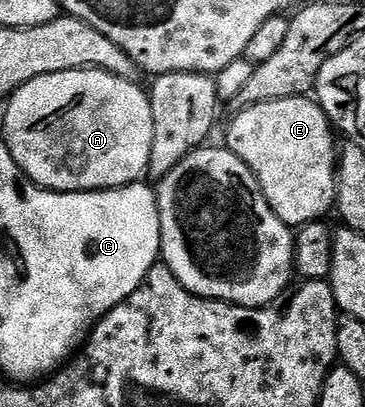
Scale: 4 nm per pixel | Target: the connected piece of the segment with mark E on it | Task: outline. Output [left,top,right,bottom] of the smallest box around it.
[226,95,337,226]

